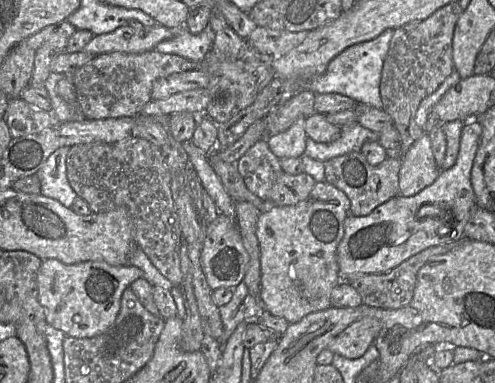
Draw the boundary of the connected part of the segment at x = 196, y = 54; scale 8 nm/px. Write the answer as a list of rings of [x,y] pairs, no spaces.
[[[209,24],[199,34],[192,34],[186,27],[182,27],[176,30],[172,38],[160,42],[154,50],[161,54],[173,54],[201,62],[210,51],[214,39],[215,33]]]

